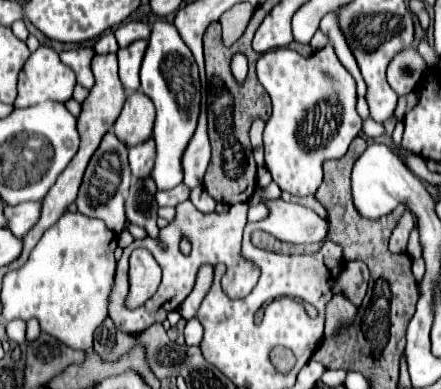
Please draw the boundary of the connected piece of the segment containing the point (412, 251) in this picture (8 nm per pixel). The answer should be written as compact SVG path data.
M414 226L414 230L410 232L410 240L408 240L406 253L412 260L422 257L423 249L420 244L420 234L418 234L418 228L416 228L416 226Z

